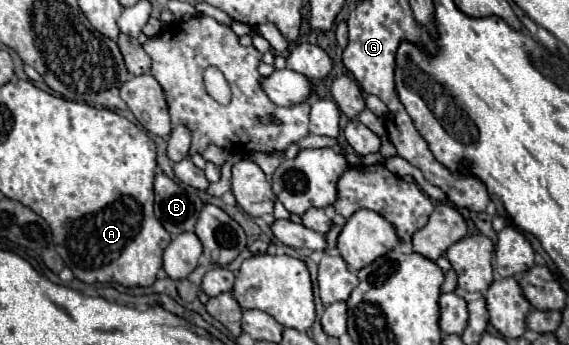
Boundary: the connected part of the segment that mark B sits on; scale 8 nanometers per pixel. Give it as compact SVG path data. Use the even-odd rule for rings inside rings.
M160 169L154 179L154 213L164 229L174 237L186 231L194 231L196 219L204 207L196 189L176 183Z

